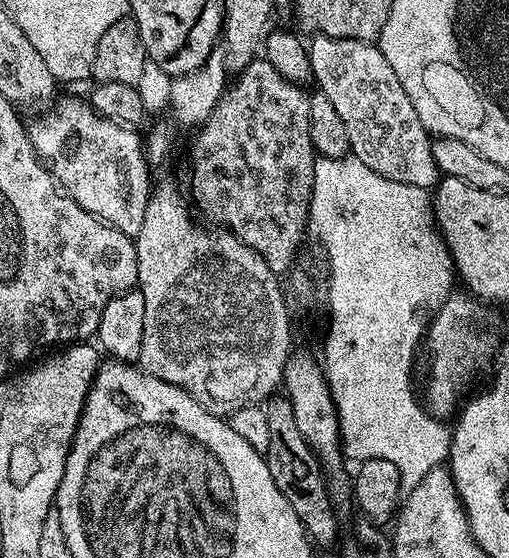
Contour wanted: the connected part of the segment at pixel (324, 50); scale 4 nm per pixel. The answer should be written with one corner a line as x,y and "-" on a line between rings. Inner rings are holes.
319,33
311,36
312,43
307,44
312,79
317,83
319,94
330,97
334,109
342,117
346,125
346,134
350,137
350,152
362,165
374,169
374,173
382,173
390,181
402,181
402,185
435,188
442,176
434,161
432,139
430,133
422,125
418,113
414,113
414,105
410,105
410,97
398,93
400,82
394,77
394,69
390,69
390,61
381,53
379,46
363,43
357,39
335,39

